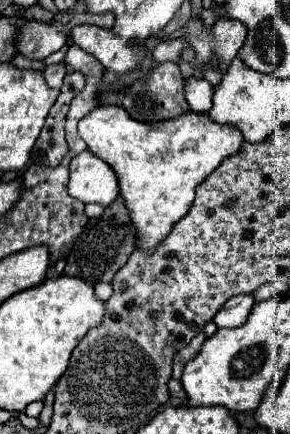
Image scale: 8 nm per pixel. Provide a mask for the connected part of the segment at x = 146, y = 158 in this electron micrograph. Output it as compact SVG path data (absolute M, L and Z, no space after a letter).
M102 105L88 113L84 119L78 123L80 137L88 145L88 149L98 155L102 161L106 161L112 171L118 177L118 187L120 195L124 199L124 205L128 207L128 213L132 215L132 223L136 227L136 247L144 249L146 253L154 251L162 239L172 231L174 223L180 221L188 209L192 207L196 187L230 155L238 153L244 137L234 125L218 125L214 123L208 115L198 115L186 111L184 115L170 119L170 121L160 121L154 125L140 123L132 119L124 107L120 105Z

